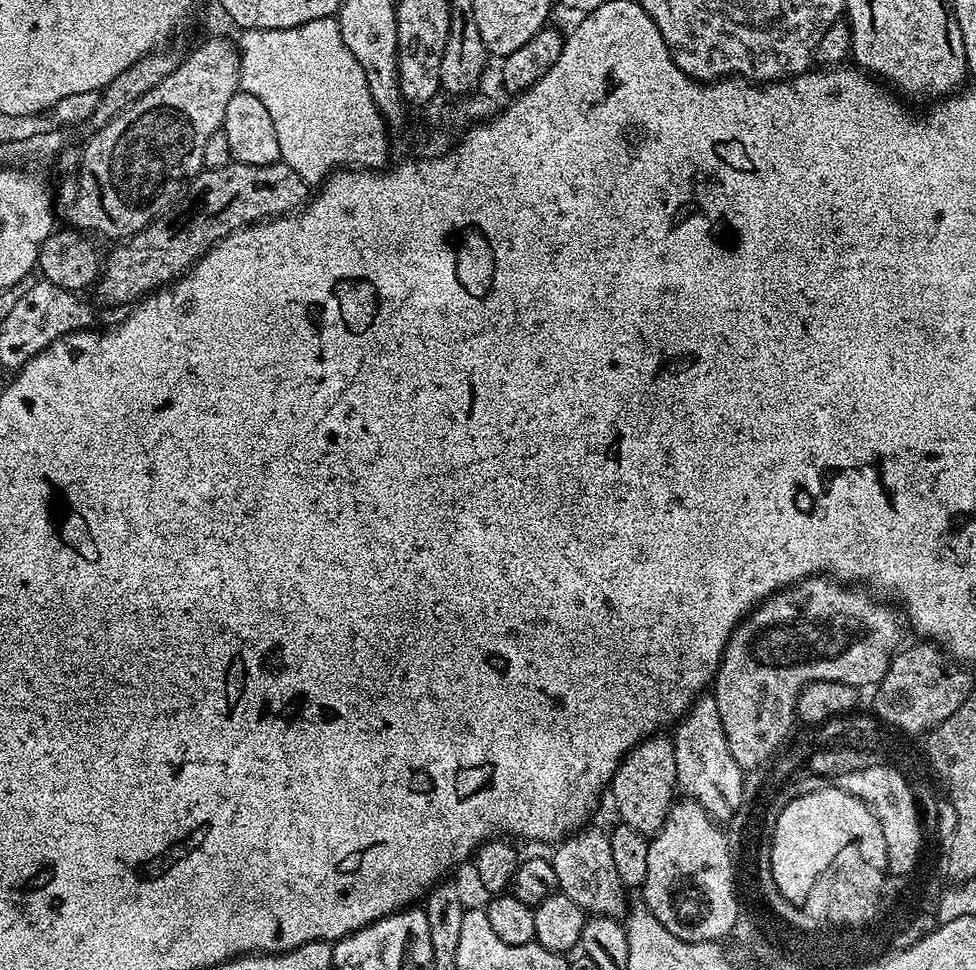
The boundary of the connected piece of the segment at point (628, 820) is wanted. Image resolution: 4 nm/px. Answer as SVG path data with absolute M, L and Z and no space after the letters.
M657 734L634 745L612 776L610 796L611 792L616 812L620 815L619 823L630 826L630 830L638 830L638 834L649 838L660 832L678 792L671 739L667 735L664 737L664 734Z

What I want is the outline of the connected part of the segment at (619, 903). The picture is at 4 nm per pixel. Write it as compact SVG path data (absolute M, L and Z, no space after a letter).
M592 826L581 827L551 849L553 852L550 853L550 859L554 866L554 874L558 874L558 889L588 916L605 916L620 920L628 915L630 899L628 900L629 893L622 878L618 878L618 869L614 866L614 857L610 851L610 835L600 828L588 827Z

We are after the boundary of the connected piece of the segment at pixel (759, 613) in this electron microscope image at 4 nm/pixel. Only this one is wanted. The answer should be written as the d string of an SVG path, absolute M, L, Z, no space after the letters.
M827 575L808 576L793 587L780 589L752 609L730 634L714 681L718 714L722 714L722 730L726 730L728 741L774 742L775 745L776 740L784 736L785 729L796 721L794 704L810 683L837 680L854 686L869 681L879 684L890 660L901 647L902 616L891 603L875 598L880 599L863 587L845 586Z

